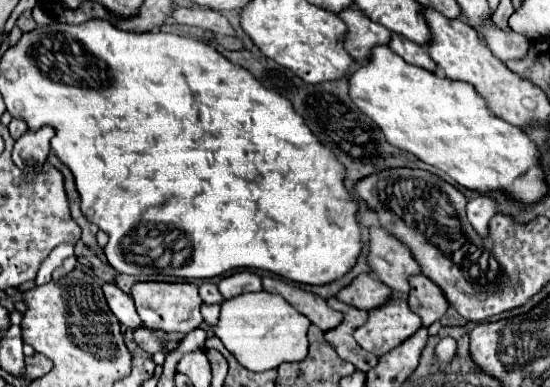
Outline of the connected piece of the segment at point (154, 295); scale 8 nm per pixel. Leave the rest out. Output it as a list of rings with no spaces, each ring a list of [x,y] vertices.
[[[138,282],[132,287],[130,297],[136,303],[136,311],[144,323],[144,327],[148,327],[148,329],[160,329],[166,333],[186,335],[202,323],[202,315],[200,315],[202,299],[198,295],[198,285],[194,285],[194,283]]]

